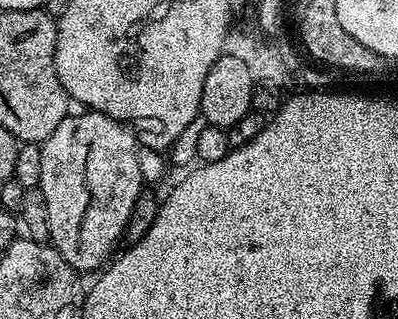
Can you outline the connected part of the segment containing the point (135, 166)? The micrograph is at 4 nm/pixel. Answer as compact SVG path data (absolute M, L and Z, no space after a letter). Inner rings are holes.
M89 110L71 114L52 130L40 147L40 182L38 187L44 194L46 217L50 231L49 243L79 273L87 274L95 268L101 269L115 255L114 247L125 237L126 227L138 196L144 190L144 181L140 174L137 150L138 137L120 120L105 116L102 112Z

